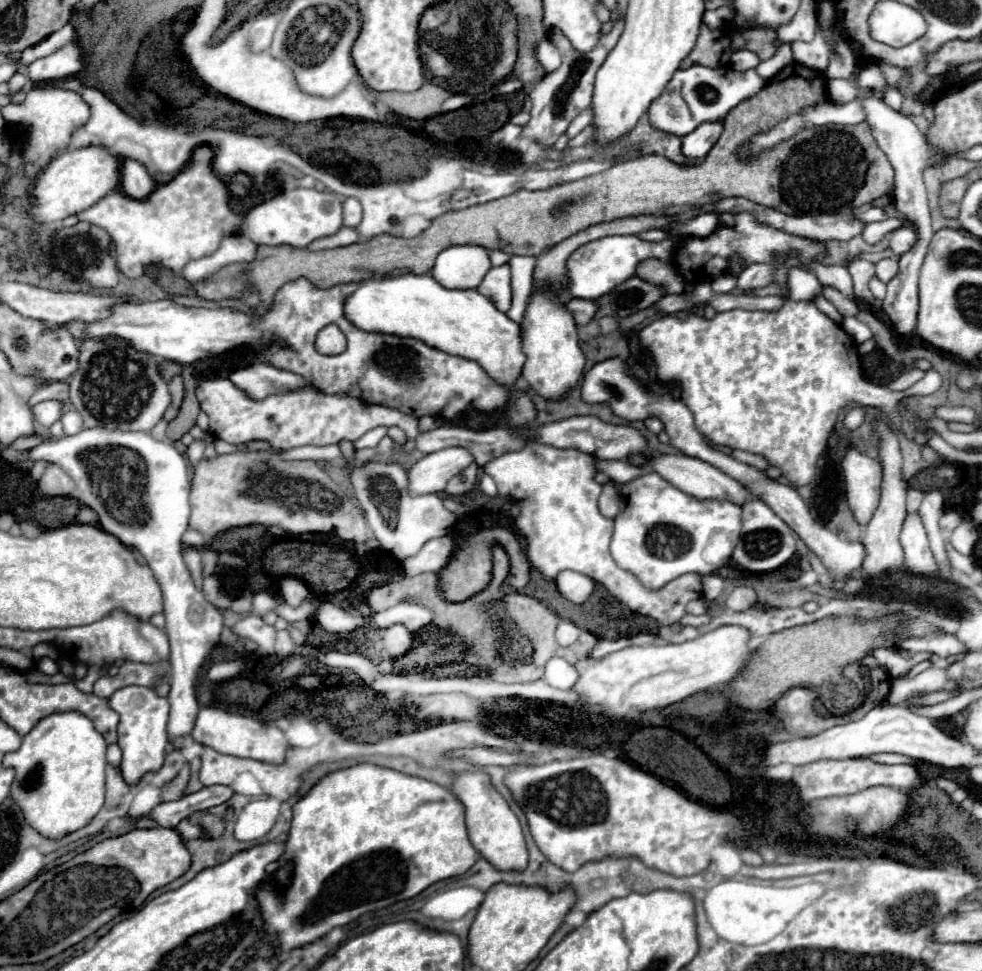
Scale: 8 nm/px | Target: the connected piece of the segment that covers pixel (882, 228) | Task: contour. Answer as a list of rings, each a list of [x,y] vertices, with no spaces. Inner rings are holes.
[[[894,217],[894,219],[886,219],[886,221],[880,221],[880,223],[868,223],[864,227],[864,241],[866,243],[878,243],[886,233],[902,227],[904,221]]]

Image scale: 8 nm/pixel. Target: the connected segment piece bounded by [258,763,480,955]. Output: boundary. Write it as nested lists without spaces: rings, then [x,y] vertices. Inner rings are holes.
[[[356,763],[332,771],[292,807],[292,827],[290,839],[286,841],[286,853],[280,861],[268,865],[268,879],[258,891],[258,901],[264,913],[264,931],[278,933],[278,955],[284,955],[324,937],[334,927],[358,919],[362,913],[410,899],[436,881],[464,875],[478,857],[480,853],[472,847],[466,833],[464,807],[446,787],[374,763]],[[288,859],[294,859],[296,865],[294,881],[286,891],[278,893],[272,883],[272,873]]]

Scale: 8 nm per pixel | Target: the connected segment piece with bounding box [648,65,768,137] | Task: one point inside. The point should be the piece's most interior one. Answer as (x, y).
(699, 94)

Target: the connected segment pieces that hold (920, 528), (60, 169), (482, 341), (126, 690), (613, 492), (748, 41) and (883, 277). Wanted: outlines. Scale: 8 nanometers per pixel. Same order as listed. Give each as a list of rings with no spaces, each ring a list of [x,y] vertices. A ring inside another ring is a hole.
[[[918,511],[906,513],[900,533],[900,543],[904,547],[904,559],[910,573],[924,577],[938,577],[938,567],[930,551],[926,529]]]
[[[82,147],[82,149],[66,149],[58,157],[54,157],[30,183],[26,197],[32,201],[28,207],[22,205],[24,213],[28,213],[40,225],[58,223],[70,215],[78,215],[80,211],[98,203],[108,191],[114,191],[120,181],[120,157],[100,149],[100,147]]]
[[[402,273],[396,277],[366,279],[364,283],[356,287],[352,295],[344,299],[344,317],[362,331],[386,333],[386,335],[396,335],[396,337],[412,337],[430,347],[446,351],[450,355],[460,355],[460,357],[478,361],[480,367],[498,385],[506,385],[506,387],[512,385],[520,377],[522,365],[526,361],[522,353],[518,323],[508,319],[504,313],[496,311],[496,307],[492,307],[492,303],[488,303],[488,299],[484,299],[484,295],[480,295],[476,289],[446,289],[440,283],[436,283],[432,275]]]
[[[122,687],[118,689],[110,699],[108,705],[120,715],[118,723],[118,745],[122,749],[122,775],[128,779],[128,783],[138,783],[140,777],[148,771],[158,771],[164,763],[166,757],[166,745],[168,745],[168,711],[170,705],[166,697],[160,697],[154,689],[150,687]]]
[[[612,481],[602,485],[602,493],[600,493],[600,499],[598,499],[598,507],[600,507],[600,513],[604,517],[614,519],[618,515],[620,495],[618,495],[618,489],[616,489],[616,485]]]
[[[756,27],[756,29],[742,29],[734,35],[732,45],[738,49],[750,49],[754,53],[758,53],[760,59],[770,59],[776,51],[776,47],[772,45],[776,39],[776,33],[772,29],[764,29],[764,27]]]
[[[882,259],[876,263],[876,277],[884,283],[888,283],[898,271],[898,261],[896,259]]]

